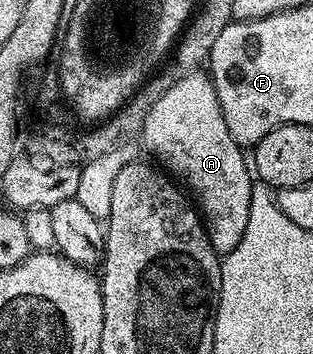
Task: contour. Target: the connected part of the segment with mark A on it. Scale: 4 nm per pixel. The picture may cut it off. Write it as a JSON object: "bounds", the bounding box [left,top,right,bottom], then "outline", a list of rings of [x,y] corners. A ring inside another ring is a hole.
{"bounds":[140,70,255,254],"outline":[[[201,70],[186,72],[176,79],[155,106],[151,106],[151,114],[147,114],[143,122],[140,139],[145,140],[150,154],[154,156],[152,159],[195,197],[213,249],[219,254],[228,254],[239,246],[243,230],[247,230],[255,176],[246,153],[245,156],[241,153],[244,152],[242,145],[231,138],[227,122],[223,122],[223,110],[212,79]]]}

